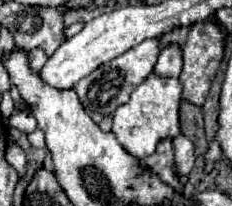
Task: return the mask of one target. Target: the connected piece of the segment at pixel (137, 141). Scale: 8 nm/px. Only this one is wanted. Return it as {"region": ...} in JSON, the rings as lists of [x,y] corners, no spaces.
{"region":[[[151,73],[131,93],[131,99],[113,113],[113,133],[127,153],[139,159],[149,157],[151,153],[155,153],[159,141],[173,139],[181,133],[179,103],[181,103],[181,83],[177,79],[163,79]]]}

